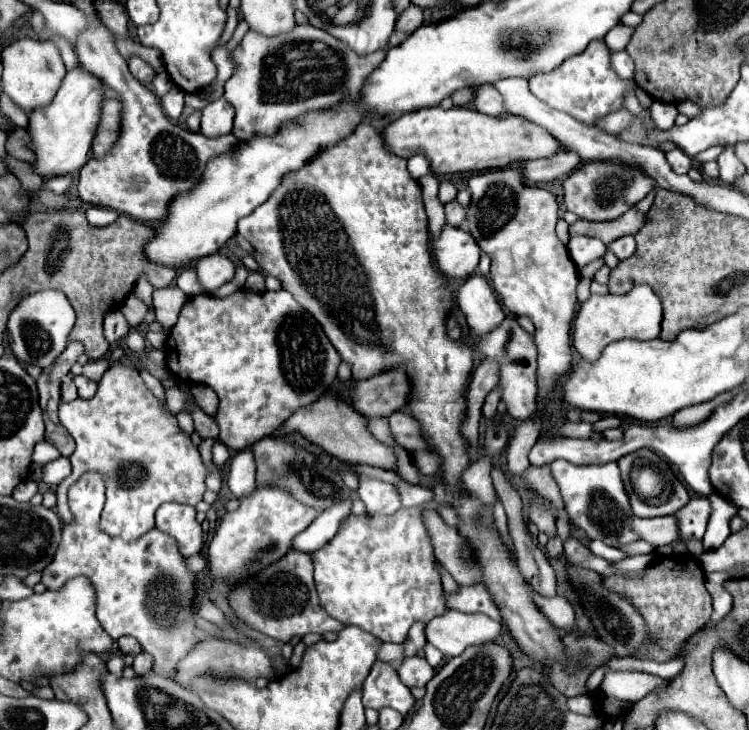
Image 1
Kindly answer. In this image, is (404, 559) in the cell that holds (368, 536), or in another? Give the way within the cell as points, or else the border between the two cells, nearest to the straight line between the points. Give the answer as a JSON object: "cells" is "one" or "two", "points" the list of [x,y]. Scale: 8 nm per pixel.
{"cells":"one","points":[[389,538]]}

